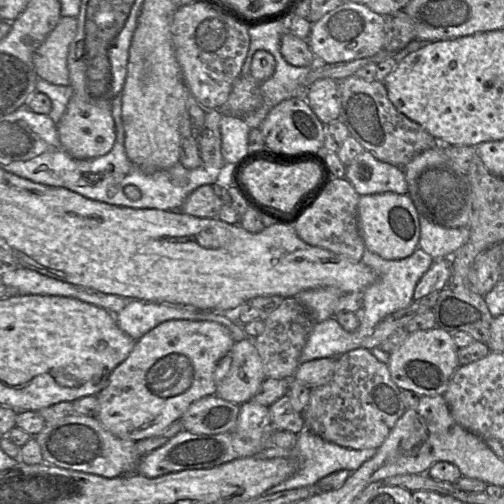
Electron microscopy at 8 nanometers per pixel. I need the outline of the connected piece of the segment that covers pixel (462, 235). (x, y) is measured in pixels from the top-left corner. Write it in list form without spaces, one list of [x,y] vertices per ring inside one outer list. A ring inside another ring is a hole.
[[[419,215],[420,238],[418,247],[434,259],[450,258],[470,237],[469,228],[446,228]]]

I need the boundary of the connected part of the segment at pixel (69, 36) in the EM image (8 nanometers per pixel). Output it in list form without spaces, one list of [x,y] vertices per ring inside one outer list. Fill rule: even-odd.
[[[61,16],[56,27],[34,52],[33,63],[39,78],[54,85],[70,85],[67,57],[76,32],[77,18]]]

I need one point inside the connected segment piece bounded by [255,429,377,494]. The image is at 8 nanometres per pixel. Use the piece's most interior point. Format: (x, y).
(316, 457)

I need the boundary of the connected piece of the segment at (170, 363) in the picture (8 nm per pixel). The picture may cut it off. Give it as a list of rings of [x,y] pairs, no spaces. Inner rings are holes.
[[[168,320],[159,324],[137,340],[129,356],[112,371],[106,387],[96,395],[98,399],[98,413],[95,417],[107,431],[123,440],[136,442],[159,435],[170,424],[178,421],[193,402],[216,393],[216,366],[218,362],[231,351],[235,343],[229,329],[215,321]]]

